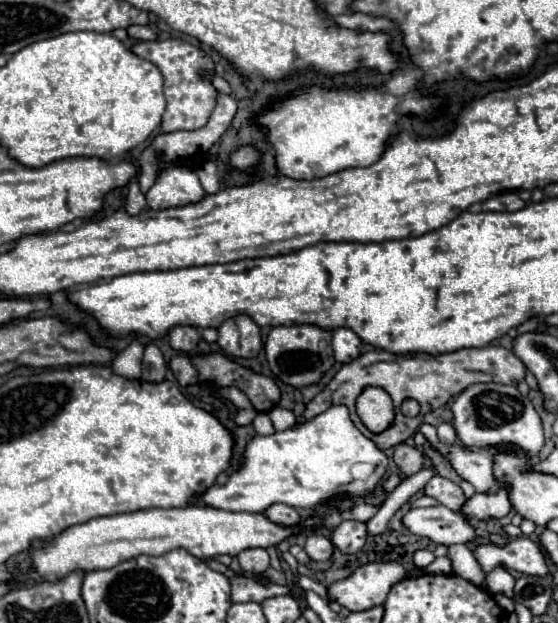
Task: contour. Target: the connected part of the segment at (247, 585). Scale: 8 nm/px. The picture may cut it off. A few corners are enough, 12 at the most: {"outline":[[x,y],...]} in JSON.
{"outline":[[248,574],[232,576],[232,602],[264,602],[290,594]]}

